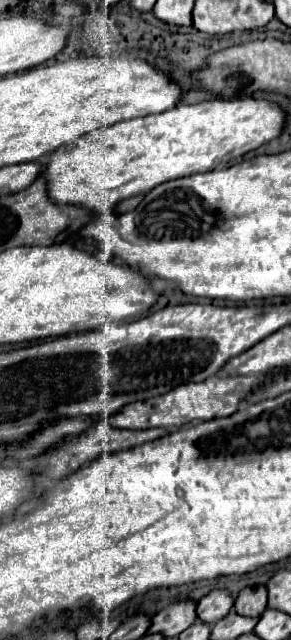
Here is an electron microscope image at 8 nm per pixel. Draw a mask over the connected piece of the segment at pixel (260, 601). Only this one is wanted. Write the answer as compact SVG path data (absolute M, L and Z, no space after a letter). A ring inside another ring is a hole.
M245 588L235 600L235 612L249 618L259 618L267 608L267 588Z

